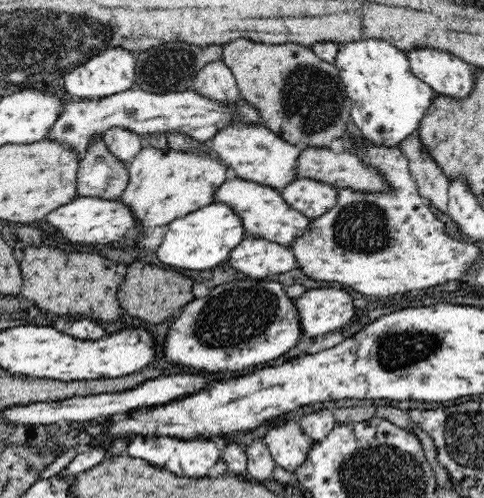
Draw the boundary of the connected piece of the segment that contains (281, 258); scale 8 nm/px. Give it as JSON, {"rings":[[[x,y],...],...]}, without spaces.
{"rings":[[[245,236],[230,250],[226,265],[248,279],[266,279],[296,269],[297,261],[288,246],[264,238]]]}

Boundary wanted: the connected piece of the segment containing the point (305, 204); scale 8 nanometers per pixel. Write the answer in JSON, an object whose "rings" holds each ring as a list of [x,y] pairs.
{"rings":[[[297,179],[279,192],[288,205],[309,219],[330,210],[338,195],[336,188],[311,179]]]}

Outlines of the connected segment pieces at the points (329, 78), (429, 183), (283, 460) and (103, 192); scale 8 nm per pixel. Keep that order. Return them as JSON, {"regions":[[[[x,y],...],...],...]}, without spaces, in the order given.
{"regions":[[[[234,40],[224,46],[224,64],[235,76],[241,98],[262,117],[264,127],[267,127],[281,140],[299,147],[326,149],[332,140],[340,139],[348,130],[351,119],[351,100],[340,78],[336,65],[318,58],[310,48],[298,44],[256,44],[250,40]]],[[[419,132],[408,136],[400,145],[404,155],[408,157],[411,175],[417,183],[420,197],[432,208],[438,209],[446,215],[450,188],[450,181],[442,169],[425,152],[419,140]]],[[[292,418],[282,426],[276,426],[274,430],[268,431],[263,441],[267,444],[277,466],[293,476],[297,468],[306,462],[314,443]]],[[[103,140],[92,142],[78,162],[77,197],[118,200],[129,182],[126,168],[127,164],[116,160]]]]}

